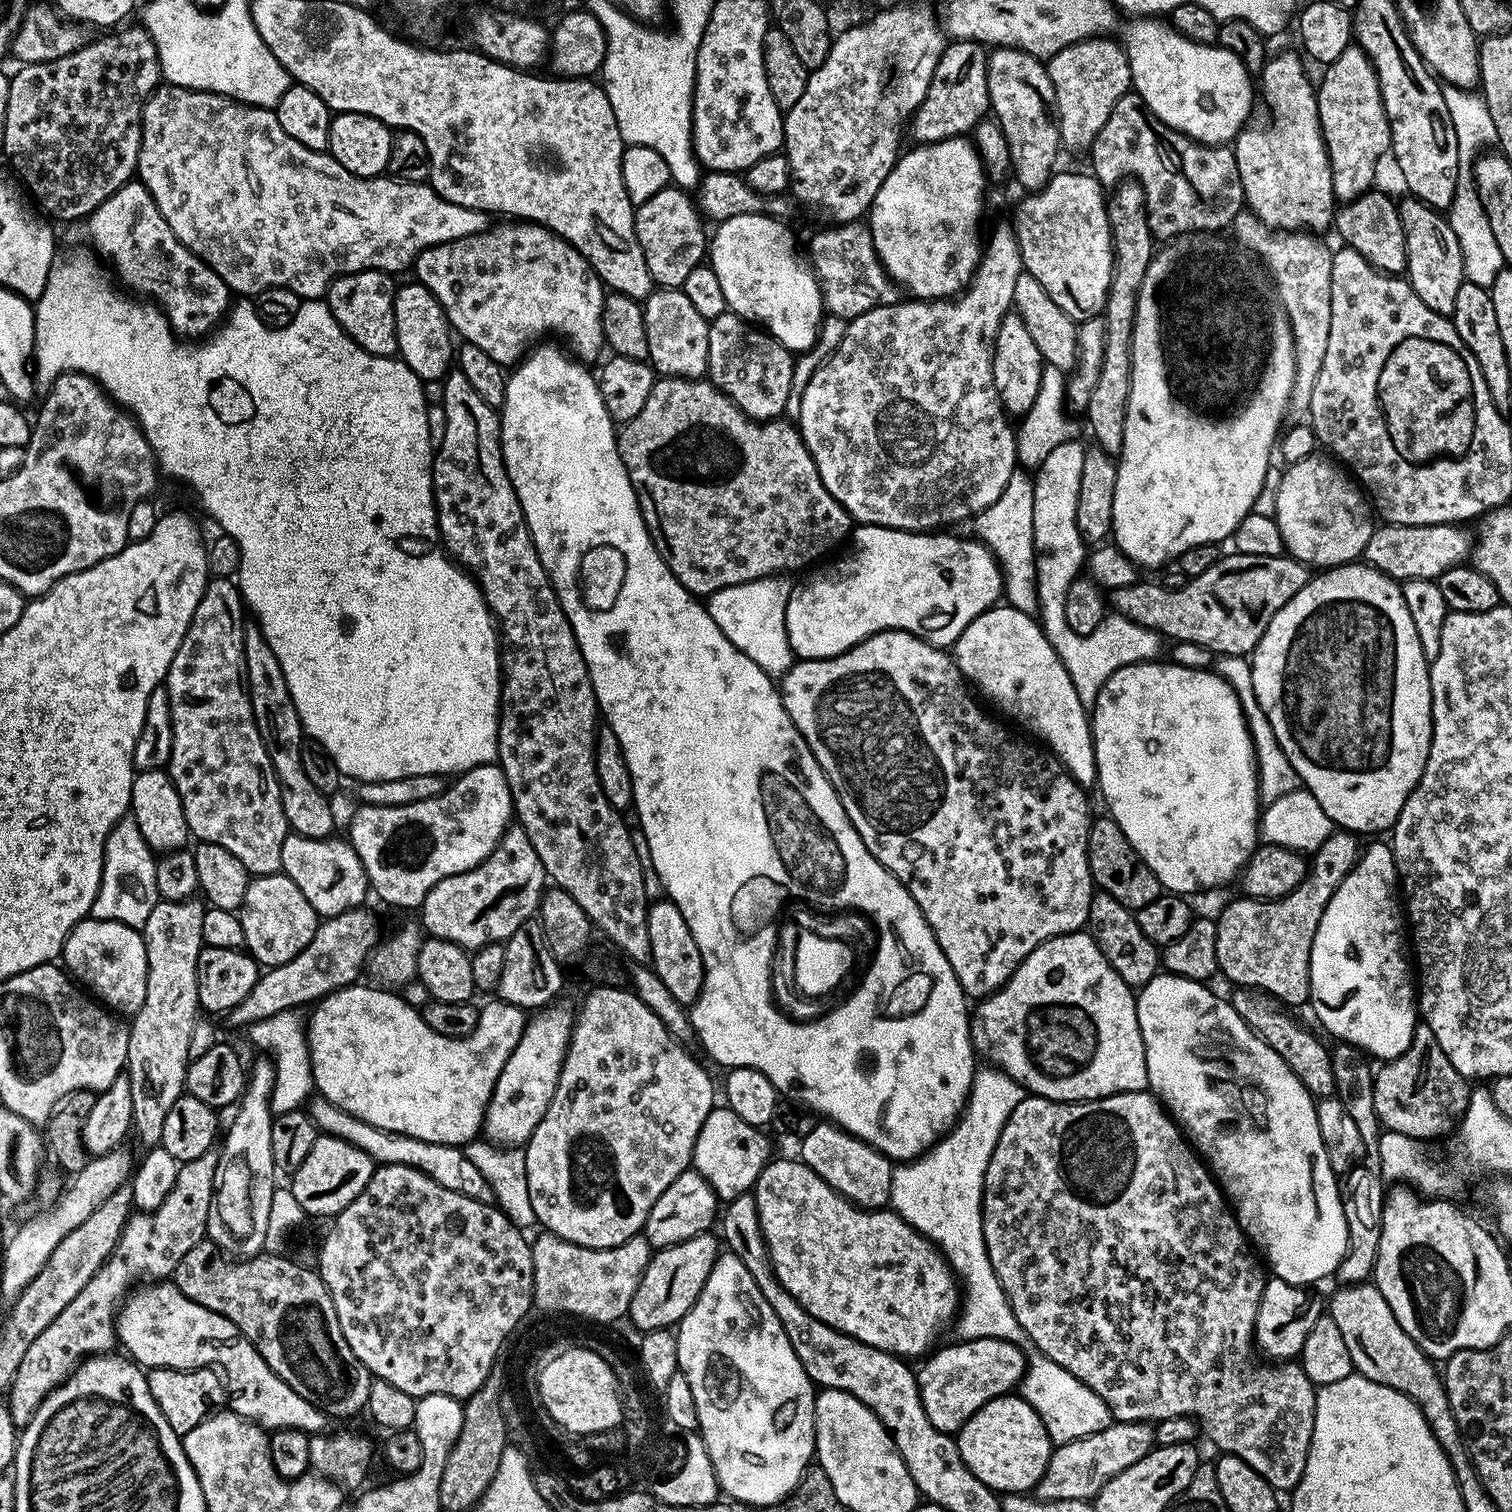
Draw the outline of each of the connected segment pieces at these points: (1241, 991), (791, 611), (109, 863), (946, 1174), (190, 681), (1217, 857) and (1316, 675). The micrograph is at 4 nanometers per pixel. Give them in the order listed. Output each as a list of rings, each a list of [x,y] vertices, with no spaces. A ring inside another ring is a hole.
[[[1243,986],[1235,989],[1236,993],[1230,996],[1230,1002],[1234,1010],[1252,1027],[1253,1032],[1290,1066],[1290,1070],[1306,1086],[1308,1093],[1314,1098],[1323,1098],[1326,1096],[1336,1096],[1336,1083],[1334,1082],[1334,1066],[1332,1065],[1332,1053],[1329,1045],[1324,1045],[1314,1033],[1308,1028],[1303,1028],[1292,1016],[1287,1016],[1285,1009],[1279,1001],[1273,999],[1266,992],[1261,992],[1255,988],[1245,988]]]
[[[856,524],[850,533],[845,556],[813,567],[801,584],[791,585],[786,602],[786,634],[793,657],[801,660],[834,658],[887,628],[900,628],[935,648],[951,649],[969,622],[1001,599],[1004,578],[992,551],[979,540],[959,540],[956,536],[940,535],[944,534]]]
[[[125,814],[106,838],[102,878],[92,903],[91,919],[113,920],[137,930],[143,929],[146,918],[150,918],[150,910],[154,910],[158,902],[156,862],[157,857],[146,838],[142,838],[142,830],[138,830],[138,822],[131,814]]]
[[[995,1066],[981,1067],[972,1077],[972,1089],[968,1102],[960,1113],[954,1127],[940,1137],[931,1149],[911,1162],[900,1162],[893,1167],[892,1185],[890,1186],[890,1208],[897,1212],[916,1232],[921,1232],[926,1239],[932,1241],[947,1260],[957,1281],[962,1282],[962,1303],[958,1319],[954,1324],[960,1340],[977,1340],[978,1338],[998,1338],[1008,1340],[1012,1344],[1023,1345],[1026,1337],[1022,1326],[1018,1326],[1018,1318],[1014,1318],[1014,1310],[994,1274],[994,1266],[990,1266],[990,1254],[986,1254],[986,1238],[982,1234],[982,1210],[984,1209],[984,1179],[986,1166],[994,1154],[994,1146],[998,1146],[998,1138],[1018,1102],[1026,1095],[1023,1084],[1019,1084],[1004,1069]]]
[[[209,579],[208,584],[204,587],[202,598],[194,610],[194,618],[168,667],[166,687],[172,711],[174,742],[166,771],[172,777],[172,784],[178,790],[178,798],[182,798],[182,810],[186,814],[188,831],[199,843],[226,846],[226,850],[230,850],[230,854],[234,854],[234,858],[238,858],[238,862],[242,862],[242,866],[246,866],[246,870],[252,876],[275,876],[282,869],[282,842],[289,836],[290,829],[286,822],[286,814],[282,810],[282,794],[278,786],[278,778],[274,774],[270,754],[266,754],[262,734],[258,734],[256,729],[254,710],[250,706],[250,698],[248,697],[248,682],[244,679],[244,626],[246,623],[244,612],[246,616],[246,605],[241,597],[240,589],[231,579]]]
[[[1145,662],[1143,664],[1131,664],[1130,666],[1122,666],[1122,670],[1114,670],[1114,674],[1110,674],[1110,678],[1106,678],[1106,682],[1102,686],[1102,690],[1098,690],[1098,698],[1096,703],[1090,708],[1090,723],[1092,726],[1092,745],[1096,748],[1096,779],[1098,781],[1098,789],[1104,795],[1104,800],[1108,803],[1107,811],[1113,820],[1118,822],[1118,826],[1122,826],[1122,830],[1126,834],[1126,838],[1130,838],[1130,842],[1134,846],[1134,850],[1138,852],[1146,865],[1150,866],[1154,874],[1160,879],[1161,886],[1172,894],[1189,894],[1195,888],[1216,888],[1219,884],[1228,884],[1237,879],[1240,873],[1248,864],[1248,859],[1252,857],[1252,853],[1258,847],[1258,817],[1262,812],[1262,803],[1257,796],[1257,768],[1255,746],[1252,745],[1251,734],[1248,730],[1248,723],[1245,720],[1243,707],[1240,700],[1236,696],[1236,692],[1232,689],[1227,681],[1216,674],[1215,671],[1203,672],[1200,668],[1187,668],[1184,664],[1160,664],[1161,662]]]
[[[1367,562],[1338,564],[1313,575],[1306,582],[1306,586],[1302,586],[1302,590],[1298,590],[1298,594],[1294,594],[1294,598],[1290,598],[1290,602],[1286,602],[1286,606],[1282,606],[1282,610],[1278,610],[1274,618],[1270,618],[1258,646],[1250,654],[1250,661],[1258,705],[1269,719],[1274,736],[1281,744],[1290,765],[1297,771],[1301,785],[1310,794],[1314,794],[1314,798],[1318,798],[1318,803],[1322,805],[1322,810],[1326,810],[1333,825],[1353,834],[1387,833],[1402,814],[1406,798],[1410,798],[1410,794],[1418,786],[1422,770],[1426,770],[1426,758],[1430,754],[1432,741],[1432,699],[1428,677],[1430,662],[1423,654],[1422,642],[1419,641],[1414,619],[1407,609],[1401,585]]]

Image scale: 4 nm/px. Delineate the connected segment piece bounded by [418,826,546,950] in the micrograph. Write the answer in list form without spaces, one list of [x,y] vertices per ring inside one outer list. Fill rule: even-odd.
[[[510,826],[502,834],[496,849],[481,864],[462,874],[442,878],[442,882],[438,882],[438,886],[434,886],[430,894],[426,894],[418,909],[418,920],[429,937],[449,940],[465,950],[475,950],[487,944],[507,942],[514,930],[518,930],[518,926],[537,915],[545,891],[546,877],[542,858],[538,858],[538,850],[534,850],[524,828]]]

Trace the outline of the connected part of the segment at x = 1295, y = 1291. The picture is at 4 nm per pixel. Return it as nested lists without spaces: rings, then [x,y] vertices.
[[[1275,1278],[1265,1279],[1256,1315],[1255,1347],[1259,1351],[1261,1348],[1268,1355],[1265,1357],[1272,1362],[1288,1362],[1299,1357],[1306,1342],[1306,1334],[1310,1334],[1314,1322],[1318,1322],[1325,1308],[1325,1301],[1320,1301],[1319,1294],[1311,1287],[1282,1282]]]

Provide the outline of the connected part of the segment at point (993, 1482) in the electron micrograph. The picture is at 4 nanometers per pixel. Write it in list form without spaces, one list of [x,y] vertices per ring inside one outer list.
[[[1019,1394],[986,1402],[954,1436],[962,1462],[997,1494],[1028,1494],[1046,1474],[1054,1447],[1040,1415]]]

